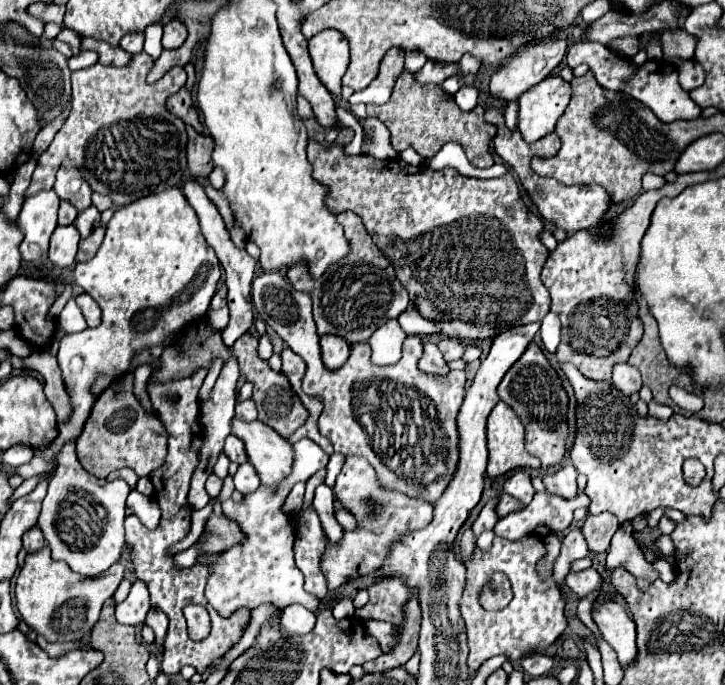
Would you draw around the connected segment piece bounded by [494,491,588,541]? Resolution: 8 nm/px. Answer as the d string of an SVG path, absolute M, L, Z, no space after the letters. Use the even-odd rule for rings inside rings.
M546 491L536 493L532 503L523 510L502 517L494 533L498 537L516 541L533 532L540 523L548 525L552 533L562 533L572 523L572 513L578 507L588 507L588 497L582 493L574 499L564 499L560 495L550 495Z

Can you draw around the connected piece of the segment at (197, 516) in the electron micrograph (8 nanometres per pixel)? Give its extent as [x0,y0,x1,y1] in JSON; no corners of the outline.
[168,498,216,555]

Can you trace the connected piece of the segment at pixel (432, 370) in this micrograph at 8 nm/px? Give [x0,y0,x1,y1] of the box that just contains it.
[418,345,448,375]

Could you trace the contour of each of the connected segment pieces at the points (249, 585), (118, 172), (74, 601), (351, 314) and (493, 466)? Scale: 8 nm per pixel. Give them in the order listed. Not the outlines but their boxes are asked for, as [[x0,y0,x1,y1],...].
[[206,439,328,617],[26,55,186,207],[16,547,124,641],[286,211,410,343],[488,403,540,477]]

